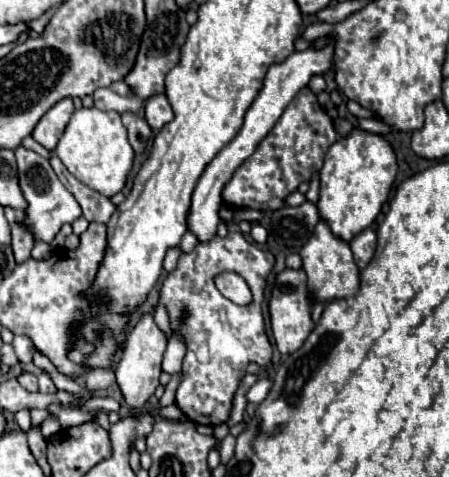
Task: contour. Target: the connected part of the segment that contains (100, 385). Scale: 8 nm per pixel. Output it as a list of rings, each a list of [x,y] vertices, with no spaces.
[[[97,368],[97,370],[89,370],[89,372],[87,372],[85,382],[83,382],[83,388],[85,388],[87,392],[105,390],[105,388],[109,388],[113,382],[115,382],[115,372],[113,372],[113,370]]]

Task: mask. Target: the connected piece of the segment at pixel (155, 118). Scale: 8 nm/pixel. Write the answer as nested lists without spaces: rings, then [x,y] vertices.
[[[159,94],[159,96],[153,96],[153,98],[147,100],[147,104],[145,104],[145,120],[149,122],[149,126],[155,132],[161,130],[165,124],[169,124],[173,118],[175,118],[175,114],[173,114],[173,108],[171,108],[165,94]]]

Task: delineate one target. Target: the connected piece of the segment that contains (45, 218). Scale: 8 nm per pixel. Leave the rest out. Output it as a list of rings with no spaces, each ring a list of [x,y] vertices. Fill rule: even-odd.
[[[19,146],[15,150],[15,158],[17,158],[17,166],[19,166],[19,184],[21,184],[23,196],[29,202],[29,208],[25,210],[27,226],[31,226],[31,230],[35,230],[35,236],[39,240],[51,244],[63,224],[75,222],[81,216],[81,206],[75,200],[75,196],[59,182],[49,160],[45,160],[37,152],[27,150],[23,146]]]

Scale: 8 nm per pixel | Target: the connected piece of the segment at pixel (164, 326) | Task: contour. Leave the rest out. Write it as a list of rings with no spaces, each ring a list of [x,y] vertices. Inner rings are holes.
[[[157,304],[157,308],[155,308],[155,320],[157,320],[157,326],[159,326],[167,336],[171,336],[171,322],[169,322],[169,312],[167,312],[165,304]]]

